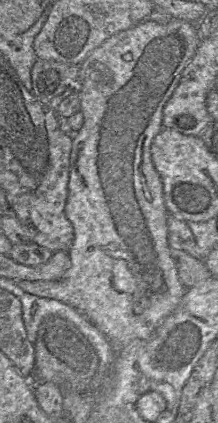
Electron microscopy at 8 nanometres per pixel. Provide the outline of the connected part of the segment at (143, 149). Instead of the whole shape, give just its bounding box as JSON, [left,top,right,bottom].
[18,18,201,351]

